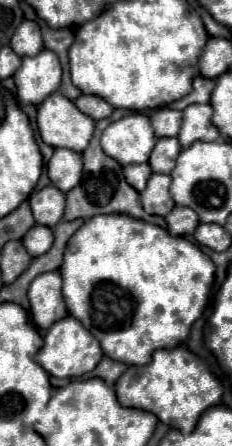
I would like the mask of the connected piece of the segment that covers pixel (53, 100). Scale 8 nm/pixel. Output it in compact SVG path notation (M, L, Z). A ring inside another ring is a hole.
M53 92L39 104L37 126L45 144L83 152L93 136L95 120L83 114L67 96Z

